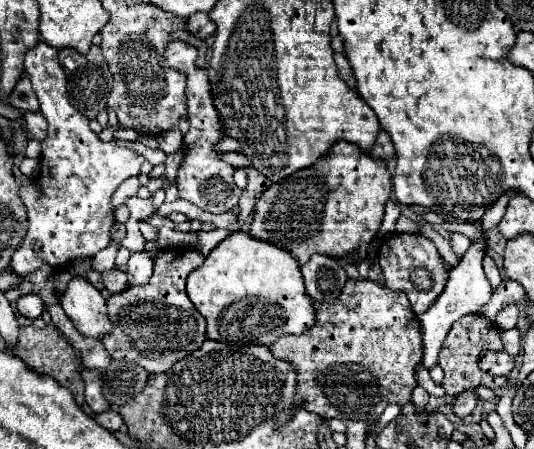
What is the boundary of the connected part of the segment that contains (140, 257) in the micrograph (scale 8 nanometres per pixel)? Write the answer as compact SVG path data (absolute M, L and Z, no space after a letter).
M146 251L132 253L128 259L128 283L130 285L146 285L152 277L154 263Z

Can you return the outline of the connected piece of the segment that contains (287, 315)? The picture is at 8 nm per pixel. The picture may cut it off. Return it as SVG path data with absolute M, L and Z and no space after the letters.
M238 231L226 237L218 247L210 251L204 263L194 269L186 279L186 293L198 313L206 319L208 339L226 343L262 343L272 345L282 335L300 335L314 323L314 307L304 293L304 281L300 277L300 267L290 253L276 249L274 245L264 245L264 241L252 241L248 233Z

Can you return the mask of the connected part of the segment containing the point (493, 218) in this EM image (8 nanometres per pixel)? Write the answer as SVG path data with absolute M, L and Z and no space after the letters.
M508 193L508 197L502 197L500 201L496 201L496 205L492 205L492 209L488 209L488 213L484 213L484 217L482 217L482 233L486 233L488 229L492 229L492 227L496 227L500 223L500 219L502 219L502 215L506 211L506 203L508 203L508 199L512 195L514 193Z

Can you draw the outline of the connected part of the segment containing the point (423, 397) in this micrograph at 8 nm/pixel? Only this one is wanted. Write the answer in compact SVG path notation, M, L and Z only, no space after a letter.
M416 387L412 391L412 403L414 403L414 413L424 413L424 405L428 403L430 395L422 389L422 387Z

